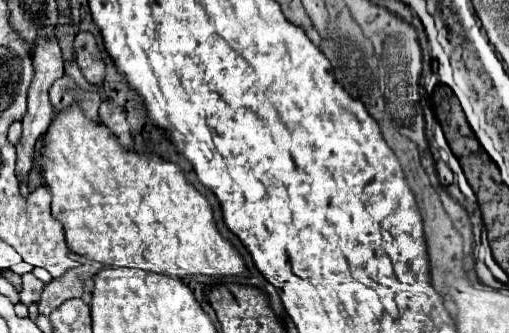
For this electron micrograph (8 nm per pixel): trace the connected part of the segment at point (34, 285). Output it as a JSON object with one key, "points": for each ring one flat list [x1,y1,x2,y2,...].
{"points":[[31,272,29,274,23,274,23,288,19,292,19,298,25,306,29,306,31,302,39,302,39,296,41,296,41,288,43,288,43,282,37,280]]}

